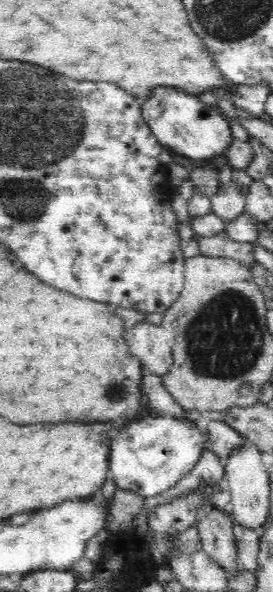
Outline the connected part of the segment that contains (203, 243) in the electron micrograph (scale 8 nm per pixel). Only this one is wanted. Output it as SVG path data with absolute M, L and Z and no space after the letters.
M225 230L213 236L201 237L197 240L200 254L208 257L227 257L238 260L251 267L256 263L253 243L237 242Z

